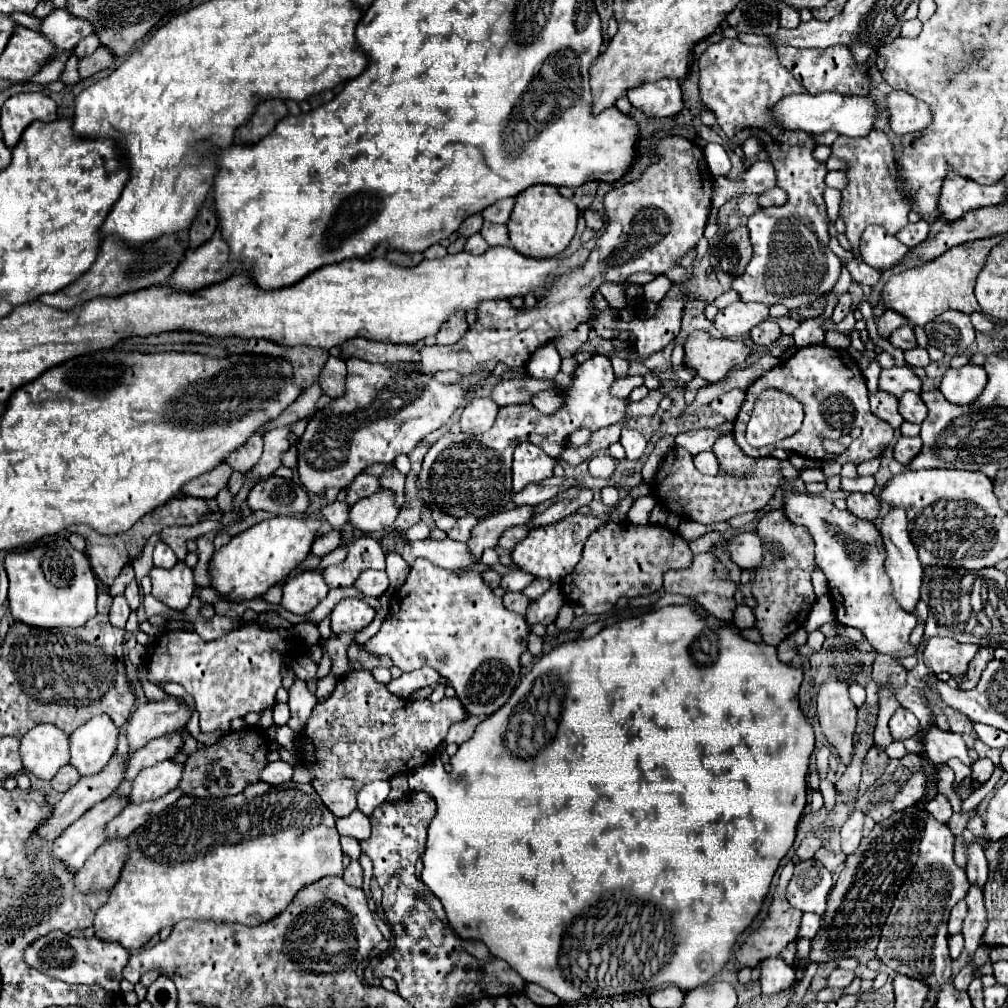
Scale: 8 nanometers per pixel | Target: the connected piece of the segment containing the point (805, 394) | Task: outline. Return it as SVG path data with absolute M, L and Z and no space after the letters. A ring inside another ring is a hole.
M811 345L811 347L797 349L797 353L791 355L787 361L781 361L777 367L773 367L763 377L759 377L755 383L751 383L751 387L747 389L747 399L735 419L733 435L737 435L735 437L737 445L741 445L741 449L747 451L747 455L751 453L751 457L769 455L769 451L773 451L773 449L785 449L791 453L799 453L807 459L839 461L839 463L853 461L855 465L859 465L867 459L877 457L881 447L889 445L889 441L893 439L893 427L887 421L879 419L869 409L869 393L865 387L865 377L861 373L857 361L849 355L849 351L839 351L839 349L831 349L825 345ZM767 387L775 387L775 389L789 391L791 395L795 395L805 407L805 419L803 419L801 429L793 437L789 437L781 443L775 443L771 449L751 449L745 443L739 443L739 439L745 435L745 425L747 425L749 415L753 411L755 399ZM853 427L861 427L861 437L853 439L853 443L849 445L849 449L845 453L831 455L821 447L821 441L825 437L839 439L841 435L849 435L849 431Z

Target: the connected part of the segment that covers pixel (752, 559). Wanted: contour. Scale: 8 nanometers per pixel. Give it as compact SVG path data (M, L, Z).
M739 533L727 543L727 551L731 559L741 567L755 571L763 565L763 539L757 533Z

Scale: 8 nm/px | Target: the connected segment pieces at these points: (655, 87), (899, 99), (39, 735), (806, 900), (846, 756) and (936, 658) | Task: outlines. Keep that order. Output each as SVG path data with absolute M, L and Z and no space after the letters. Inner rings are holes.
M677 79L641 83L627 91L631 105L651 117L671 117L681 111L683 99Z
M905 91L885 95L885 107L889 111L889 125L897 135L915 133L929 125L929 107Z
M37 725L37 727L29 729L21 737L19 755L21 755L25 771L33 773L39 779L47 779L49 781L49 779L53 779L53 775L57 773L59 767L63 767L65 763L69 763L69 735L65 735L55 725Z
M807 859L795 865L795 873L787 887L787 899L803 913L817 911L823 915L831 887L831 873L817 859Z
M845 683L821 685L821 691L817 695L817 717L821 723L821 731L835 747L839 759L849 763L853 755L857 707L851 703Z
M931 637L923 651L923 661L933 673L947 671L951 677L959 677L967 673L967 665L977 651L979 645L973 643L959 643L955 639Z

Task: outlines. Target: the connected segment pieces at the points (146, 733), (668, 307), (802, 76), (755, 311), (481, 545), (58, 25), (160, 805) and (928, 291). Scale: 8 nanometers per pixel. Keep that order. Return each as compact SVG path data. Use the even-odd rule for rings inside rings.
M169 697L161 703L141 703L125 725L125 735L131 751L143 749L149 741L185 727L191 713L185 703Z
M673 285L667 291L665 299L659 303L655 317L651 319L633 319L627 323L627 331L633 331L637 337L635 353L643 361L649 355L661 351L669 345L681 327L683 317L683 293L679 285Z
M837 45L826 49L798 49L795 47L779 47L777 55L781 65L787 67L795 79L799 81L811 95L835 91L841 95L867 95L869 93L868 71L871 61L866 65L855 65L851 50L847 46Z
M737 301L725 309L721 309L715 317L715 327L723 337L741 337L749 333L753 327L769 319L769 305L765 303L743 303Z
M529 505L491 515L489 519L483 519L473 527L471 539L467 545L473 551L473 555L477 555L477 559L481 559L483 549L497 547L497 541L505 529L525 525L533 515L535 515L535 507L529 507Z
M55 9L41 23L41 33L49 35L57 43L57 51L71 51L81 39L93 33L93 25L87 19L71 15L67 9Z
M173 789L169 795L149 801L149 803L141 803L141 805L133 805L129 803L115 819L111 819L105 827L105 839L113 841L113 839L125 839L129 837L141 823L145 823L151 815L163 811L167 805L175 803L181 797L179 789Z
M999 235L999 237L969 241L965 245L951 247L949 251L935 257L933 261L927 261L913 269L893 273L879 295L879 303L885 309L891 309L891 311L897 311L899 315L903 315L913 327L917 327L917 325L923 327L925 323L933 321L937 315L941 315L947 309L955 309L961 313L979 311L979 303L973 295L973 285L975 285L977 273L981 271L985 259L987 259L987 253L1001 239L1003 237Z

